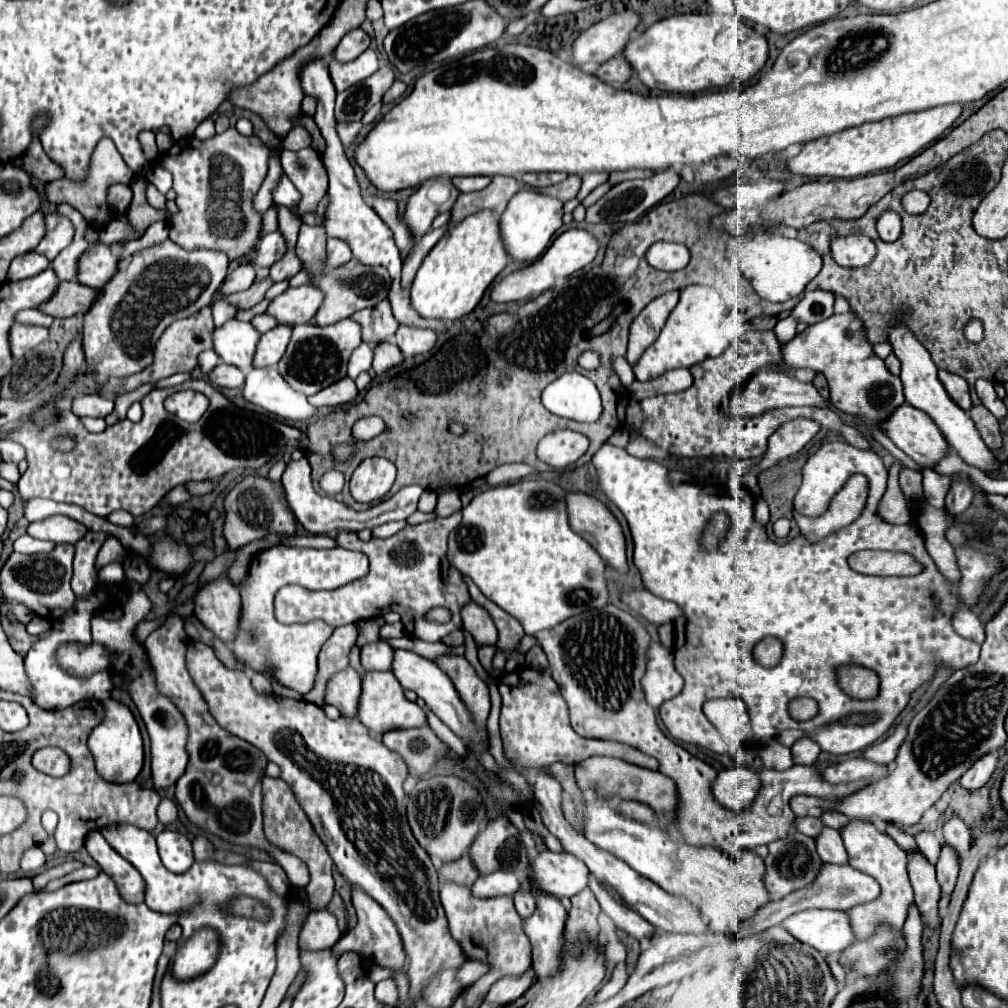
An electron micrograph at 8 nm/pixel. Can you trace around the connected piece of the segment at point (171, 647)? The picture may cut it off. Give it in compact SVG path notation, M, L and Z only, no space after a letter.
M167 615L165 623L157 627L145 641L145 651L151 657L151 665L155 671L157 691L175 703L175 707L185 717L189 729L187 737L189 763L185 773L179 777L175 785L175 799L193 825L205 829L205 833L219 835L229 843L243 847L249 845L267 851L275 859L275 863L279 863L285 869L293 887L305 887L309 883L307 865L299 857L283 849L269 849L271 845L263 833L261 777L265 775L263 771L267 765L267 757L251 743L221 729L209 715L207 703L199 693L199 689L195 687L195 683L191 681L185 667L187 639L189 637L183 629L183 619L177 619L177 615Z

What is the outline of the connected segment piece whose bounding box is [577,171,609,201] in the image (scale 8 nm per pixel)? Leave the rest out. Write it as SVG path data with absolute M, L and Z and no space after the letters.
M589 171L589 173L585 173L583 175L583 185L581 185L581 191L579 191L577 199L583 201L597 185L605 183L607 179L609 179L609 173L603 173L603 171Z

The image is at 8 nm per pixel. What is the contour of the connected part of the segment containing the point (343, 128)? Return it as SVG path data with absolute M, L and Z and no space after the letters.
M337 121L337 135L339 135L339 139L341 139L341 143L343 145L349 145L355 137L357 137L357 133L359 133L359 129L361 129L361 123L345 123L345 121Z

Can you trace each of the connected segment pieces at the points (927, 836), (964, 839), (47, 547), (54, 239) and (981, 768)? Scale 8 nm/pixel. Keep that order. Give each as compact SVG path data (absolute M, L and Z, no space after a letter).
M917 833L915 835L915 841L919 845L919 851L927 857L927 861L931 861L931 865L937 865L937 859L939 859L939 853L941 853L941 841L933 835L933 833Z
M953 817L951 821L947 821L947 825L943 825L943 843L955 849L955 853L959 855L959 861L963 859L963 855L969 851L971 833L961 819Z
M21 535L21 537L15 541L15 551L17 551L17 553L23 553L23 555L49 553L53 547L55 547L55 543L51 543L51 541L41 541L41 539L35 539L35 537L31 537L31 535Z
M49 213L45 217L45 227L47 227L45 237L35 247L35 253L44 255L51 262L59 251L63 251L73 241L73 225L67 217Z
M987 753L987 757L981 757L961 779L959 779L959 785L963 789L981 789L993 775L997 767L997 753Z

